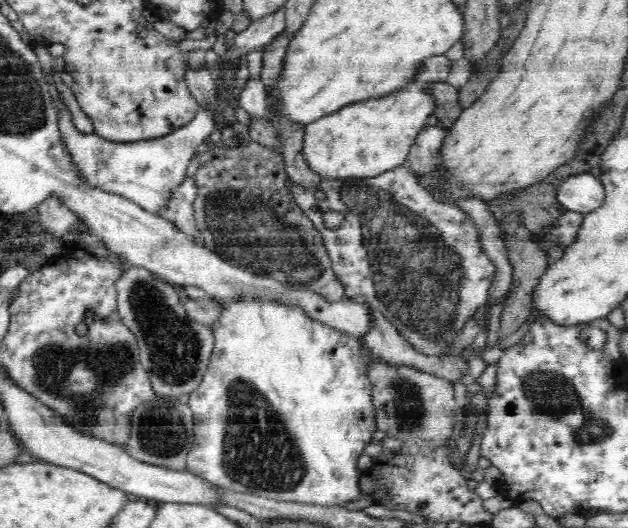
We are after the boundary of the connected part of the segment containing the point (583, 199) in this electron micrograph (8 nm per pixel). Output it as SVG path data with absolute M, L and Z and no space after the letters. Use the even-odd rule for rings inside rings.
M591 173L571 176L556 189L556 198L564 210L588 214L603 205L605 190L602 181Z

